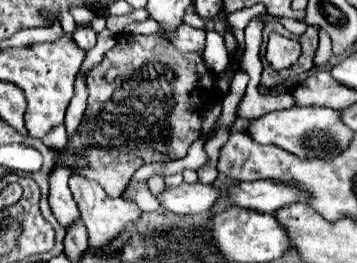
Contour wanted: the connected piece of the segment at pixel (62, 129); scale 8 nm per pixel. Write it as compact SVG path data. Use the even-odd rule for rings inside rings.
M60 124L60 126L56 126L56 130L50 130L44 138L42 138L42 142L46 144L46 146L54 146L56 150L60 150L60 148L64 148L66 146L66 142L68 142L68 134L66 134L66 126L64 124Z

